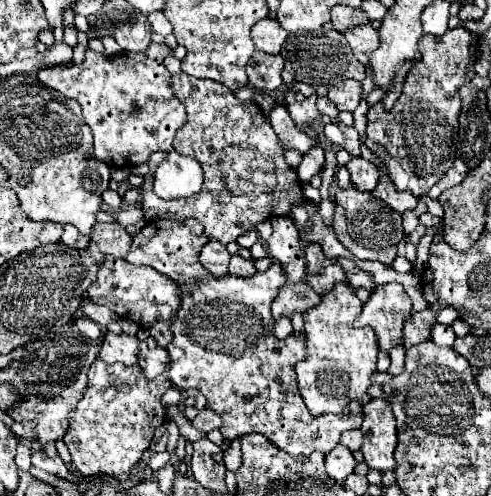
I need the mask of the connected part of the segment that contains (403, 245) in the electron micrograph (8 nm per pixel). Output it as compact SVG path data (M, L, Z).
M417 226L411 234L407 234L399 244L397 244L397 254L401 256L405 256L407 260L411 260L411 262L415 262L415 248L417 248L417 242L423 238L423 234L425 234L425 226Z

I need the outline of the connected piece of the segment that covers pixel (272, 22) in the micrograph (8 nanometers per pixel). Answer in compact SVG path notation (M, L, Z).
M263 18L253 26L251 38L255 42L257 50L269 52L269 54L279 54L287 32L279 26L279 22L275 18Z

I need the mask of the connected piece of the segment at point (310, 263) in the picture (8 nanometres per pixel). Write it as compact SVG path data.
M309 242L305 246L305 258L307 260L307 272L309 274L316 274L323 268L323 248L319 242Z

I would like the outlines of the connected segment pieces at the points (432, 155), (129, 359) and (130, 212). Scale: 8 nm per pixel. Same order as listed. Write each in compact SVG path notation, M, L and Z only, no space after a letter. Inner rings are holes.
M467 28L449 30L441 38L423 36L419 42L423 58L409 70L393 110L387 112L377 102L367 112L367 148L387 166L389 180L397 190L409 190L419 198L453 166L457 152L455 138L459 132L457 118L461 112L457 92L465 82L465 70L471 62L471 38Z
M107 332L101 344L101 358L109 364L121 362L121 364L137 364L137 350L139 350L139 340L137 336L127 336L127 334L113 334Z
M123 204L121 210L117 212L117 220L121 226L127 226L127 224L137 224L143 220L143 208L139 204L135 206L129 206L129 204Z

